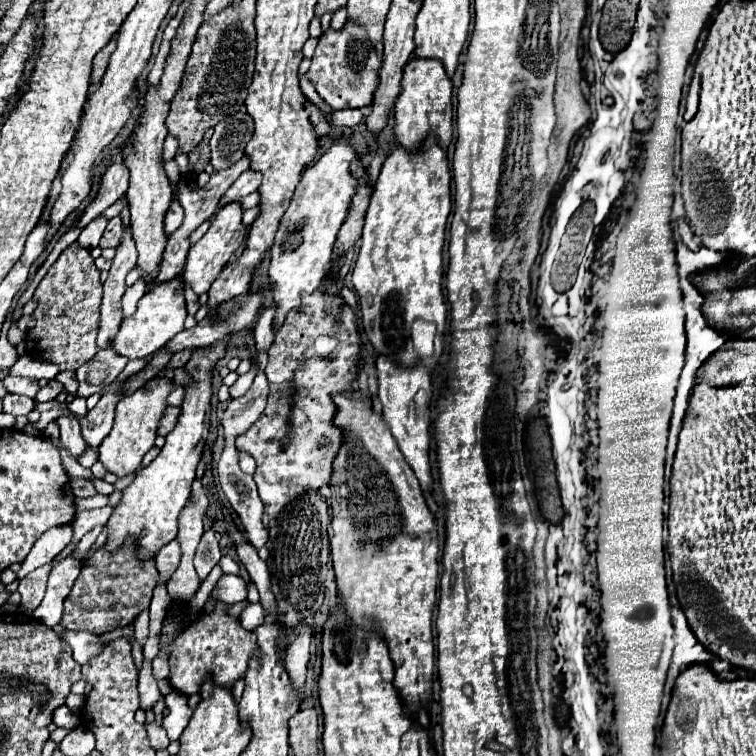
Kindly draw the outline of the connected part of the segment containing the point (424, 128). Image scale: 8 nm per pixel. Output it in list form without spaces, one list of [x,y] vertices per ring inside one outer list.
[[[411,58],[405,66],[403,92],[395,102],[395,140],[397,144],[415,150],[429,134],[435,134],[441,148],[447,150],[453,134],[451,78],[445,74],[445,66],[441,66],[441,62],[433,62],[431,58]]]

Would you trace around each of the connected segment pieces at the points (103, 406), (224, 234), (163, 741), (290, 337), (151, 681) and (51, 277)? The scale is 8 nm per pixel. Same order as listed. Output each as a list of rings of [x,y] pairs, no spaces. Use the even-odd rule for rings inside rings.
[[[127,378],[115,382],[101,396],[97,406],[87,416],[78,417],[75,415],[81,422],[81,434],[83,434],[83,438],[87,442],[87,446],[99,446],[103,442],[103,438],[111,432],[113,418],[115,418],[115,408],[119,404],[119,400],[125,396],[125,392],[123,392],[125,382],[127,382]]]
[[[239,202],[225,206],[211,220],[211,228],[207,230],[207,234],[197,244],[191,246],[189,256],[187,256],[187,266],[185,266],[185,272],[183,272],[183,280],[185,280],[185,284],[189,284],[195,290],[197,296],[209,292],[209,286],[213,284],[213,278],[217,276],[217,272],[223,270],[223,266],[231,260],[231,256],[235,254],[235,250],[245,240],[247,228],[241,224],[241,214],[243,214],[243,208],[241,208]]]
[[[145,722],[145,728],[147,728],[147,734],[149,734],[149,740],[151,740],[153,748],[167,748],[169,746],[167,732],[163,730],[161,724],[157,724],[157,722]]]
[[[321,290],[303,298],[301,312],[289,312],[285,324],[275,332],[275,342],[269,348],[269,362],[265,368],[265,376],[269,380],[269,398],[267,408],[259,416],[259,420],[245,430],[235,446],[241,452],[247,452],[257,462],[255,482],[259,488],[259,496],[265,504],[263,512],[263,526],[269,528],[269,522],[277,518],[277,514],[293,500],[297,494],[305,492],[307,488],[321,490],[331,478],[331,462],[341,448],[341,430],[333,426],[335,404],[331,400],[333,394],[351,390],[355,380],[355,368],[359,360],[359,334],[353,310],[341,296],[321,294]],[[281,440],[287,440],[287,446],[281,448]]]
[[[143,660],[139,670],[139,696],[141,696],[141,708],[151,708],[161,698],[161,692],[157,688],[157,680],[153,678],[151,662]]]
[[[77,242],[71,244],[67,250],[61,252],[59,260],[49,268],[33,294],[39,306],[33,312],[35,328],[29,330],[25,338],[29,346],[29,356],[55,362],[59,370],[77,370],[81,364],[89,362],[99,350],[95,338],[99,326],[101,294],[103,284],[99,280],[99,270],[95,268],[89,250],[81,248]]]

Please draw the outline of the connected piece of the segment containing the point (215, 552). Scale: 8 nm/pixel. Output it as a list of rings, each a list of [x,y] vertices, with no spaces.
[[[209,528],[203,534],[203,538],[201,538],[199,546],[197,546],[197,552],[195,552],[195,570],[197,570],[199,578],[201,578],[201,582],[209,576],[211,568],[221,560],[221,556],[223,556],[223,552],[219,548],[219,542],[215,540],[215,530]]]

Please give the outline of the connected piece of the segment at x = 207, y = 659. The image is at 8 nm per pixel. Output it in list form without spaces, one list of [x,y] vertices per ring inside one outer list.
[[[219,604],[211,614],[199,614],[197,618],[193,618],[177,640],[163,640],[165,638],[161,636],[161,648],[169,648],[171,654],[169,682],[177,692],[185,696],[197,694],[205,678],[213,678],[215,684],[231,688],[235,680],[239,680],[245,674],[251,654],[257,652],[257,636],[245,630],[239,624],[239,618],[229,616],[225,604]]]

